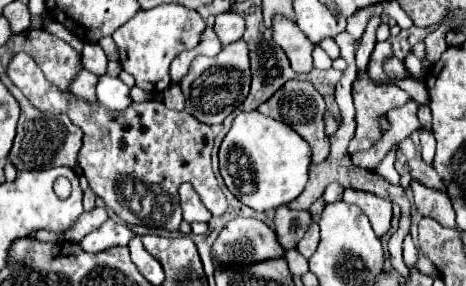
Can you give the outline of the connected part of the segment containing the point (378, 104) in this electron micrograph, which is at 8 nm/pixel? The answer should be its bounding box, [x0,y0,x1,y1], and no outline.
[349,16,411,154]

